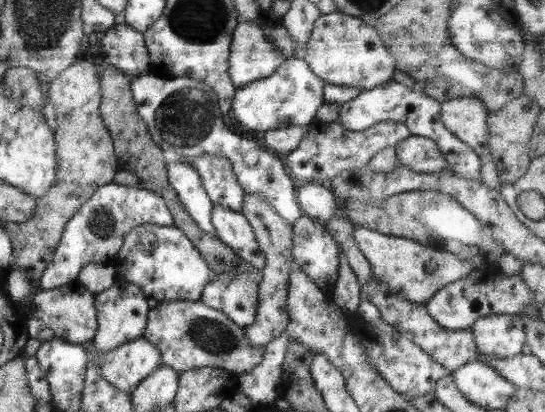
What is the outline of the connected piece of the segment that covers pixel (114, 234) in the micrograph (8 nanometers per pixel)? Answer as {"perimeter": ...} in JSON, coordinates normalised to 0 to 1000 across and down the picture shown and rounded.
{"perimeter":[[[196,444],[183,451],[123,539],[94,641],[73,675],[77,704],[97,704],[141,680],[160,641],[200,641],[224,602],[237,563],[251,549],[317,549],[319,534],[299,478],[268,456]]]}

